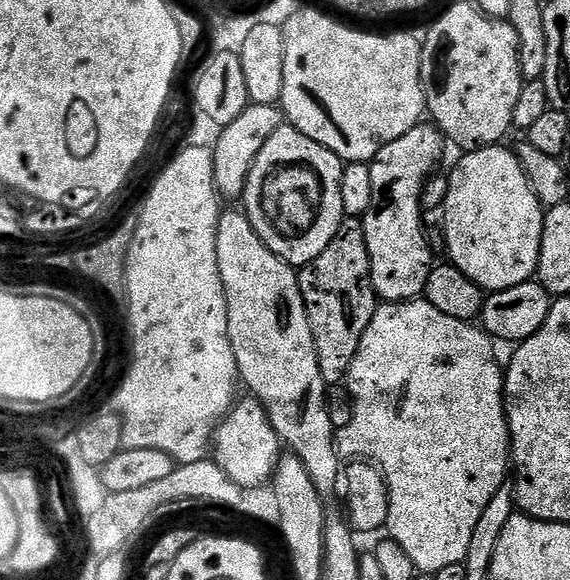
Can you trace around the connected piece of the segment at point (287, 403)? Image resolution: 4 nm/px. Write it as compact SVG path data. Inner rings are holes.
M223 211L216 226L216 262L220 266L220 278L224 282L224 298L228 302L228 338L232 342L232 354L236 354L236 366L241 383L250 387L249 395L262 403L270 424L276 430L279 441L308 470L312 486L323 498L330 498L340 484L340 457L336 443L336 429L328 418L326 394L328 385L320 374L320 362L316 342L312 334L306 303L298 285L298 272L272 254L268 246L252 230L245 211Z

